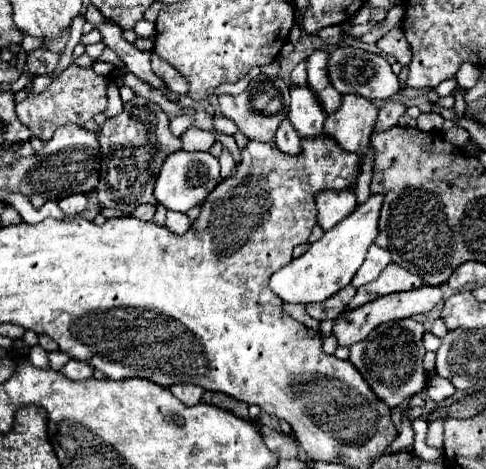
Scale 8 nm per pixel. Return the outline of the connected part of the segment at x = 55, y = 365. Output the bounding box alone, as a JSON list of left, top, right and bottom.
[48,351,70,371]

